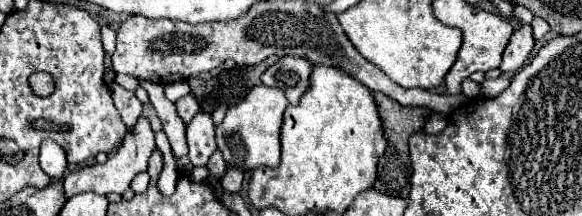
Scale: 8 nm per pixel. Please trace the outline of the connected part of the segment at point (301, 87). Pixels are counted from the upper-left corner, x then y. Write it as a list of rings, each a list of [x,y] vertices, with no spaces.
[[[286,55],[276,65],[266,69],[262,83],[268,87],[280,87],[286,93],[286,99],[296,105],[310,87],[310,75],[312,65],[306,59]]]

